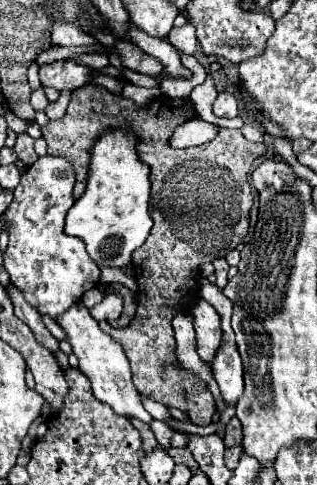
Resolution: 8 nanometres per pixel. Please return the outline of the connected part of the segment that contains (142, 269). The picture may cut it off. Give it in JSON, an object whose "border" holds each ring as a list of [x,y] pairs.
{"border":[[[85,85],[77,91],[73,91],[71,103],[69,103],[67,113],[65,113],[63,119],[49,121],[47,125],[41,127],[41,137],[47,141],[47,153],[71,159],[71,163],[75,163],[77,181],[75,181],[73,195],[75,195],[75,199],[79,199],[79,195],[85,193],[87,171],[89,171],[89,161],[91,161],[91,147],[99,139],[99,133],[105,131],[107,127],[109,129],[131,127],[131,131],[137,135],[137,139],[139,139],[139,143],[137,143],[139,161],[143,161],[151,169],[149,181],[151,181],[151,219],[153,219],[151,235],[147,237],[143,247],[139,247],[133,255],[133,277],[135,277],[137,287],[139,287],[137,289],[139,307],[137,307],[135,319],[131,321],[131,325],[127,328],[113,328],[107,321],[101,321],[99,325],[105,333],[109,333],[115,341],[121,343],[121,347],[123,347],[123,351],[125,351],[125,355],[131,363],[133,385],[137,387],[137,391],[141,395],[147,395],[155,401],[161,401],[163,405],[175,407],[175,409],[183,411],[191,419],[191,423],[205,427],[205,425],[211,423],[211,417],[215,413],[215,401],[213,401],[211,391],[203,385],[193,387],[193,391],[185,391],[179,385],[171,385],[171,387],[165,385],[165,379],[163,379],[165,363],[167,361],[175,363],[175,337],[173,337],[171,319],[177,313],[189,313],[193,309],[195,301],[199,299],[199,295],[197,295],[197,291],[199,291],[197,285],[199,285],[199,279],[201,279],[199,267],[203,263],[213,263],[215,259],[225,257],[227,251],[235,249],[245,239],[247,229],[249,229],[249,211],[251,211],[251,205],[253,205],[253,193],[251,193],[247,173],[251,169],[251,163],[257,157],[267,155],[267,145],[247,141],[239,129],[219,129],[217,137],[209,143],[203,143],[201,147],[171,149],[169,147],[169,137],[173,135],[175,127],[182,125],[189,119],[195,119],[195,117],[197,117],[195,107],[187,97],[185,99],[171,99],[167,95],[159,95],[151,103],[147,103],[143,107],[137,107],[131,99],[113,95],[101,85]]]}

